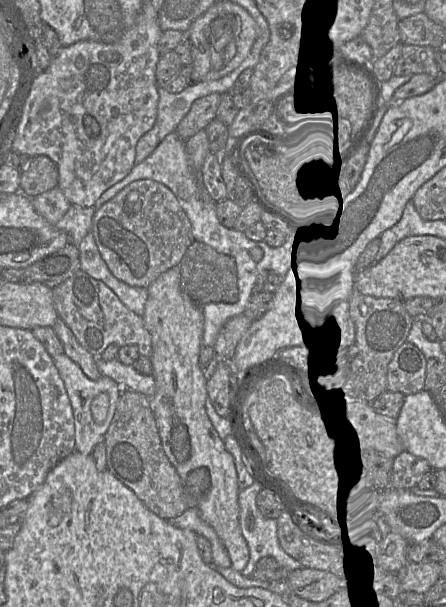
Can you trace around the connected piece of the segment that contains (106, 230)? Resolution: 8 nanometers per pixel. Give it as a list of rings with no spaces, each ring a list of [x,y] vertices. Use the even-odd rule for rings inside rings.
[[[150,179],[131,182],[97,209],[90,232],[111,273],[129,286],[142,288],[178,265],[194,241],[192,225],[176,196]]]

